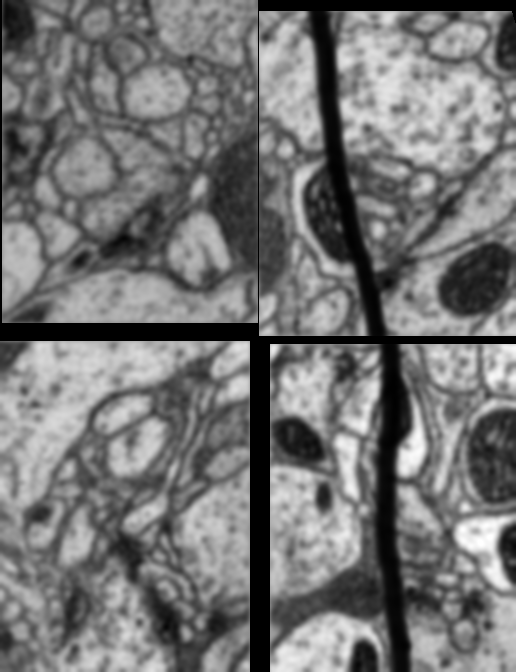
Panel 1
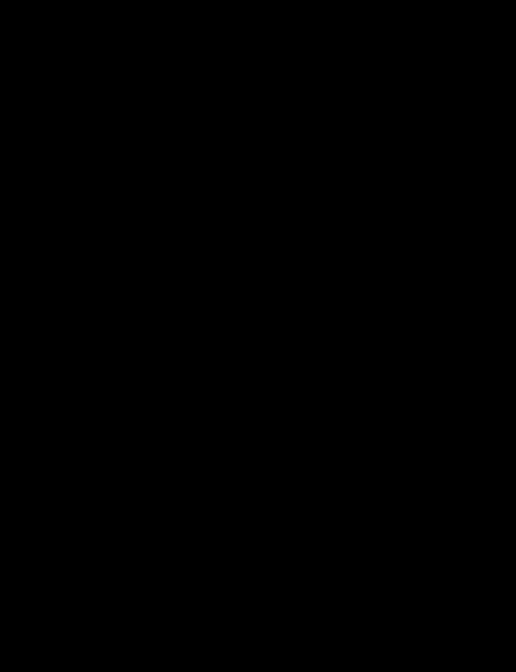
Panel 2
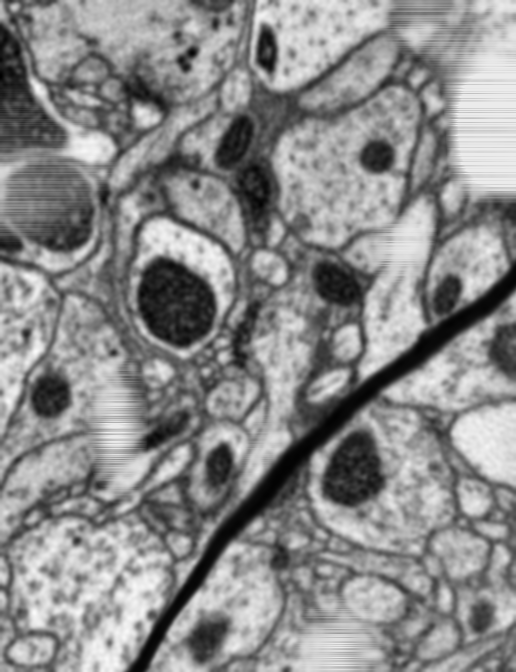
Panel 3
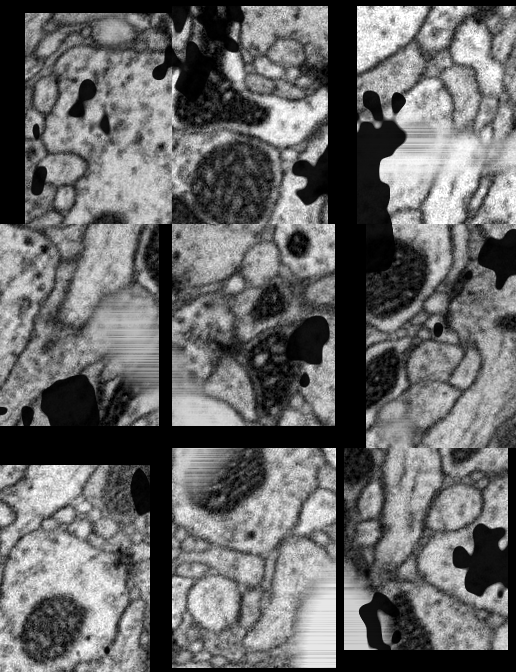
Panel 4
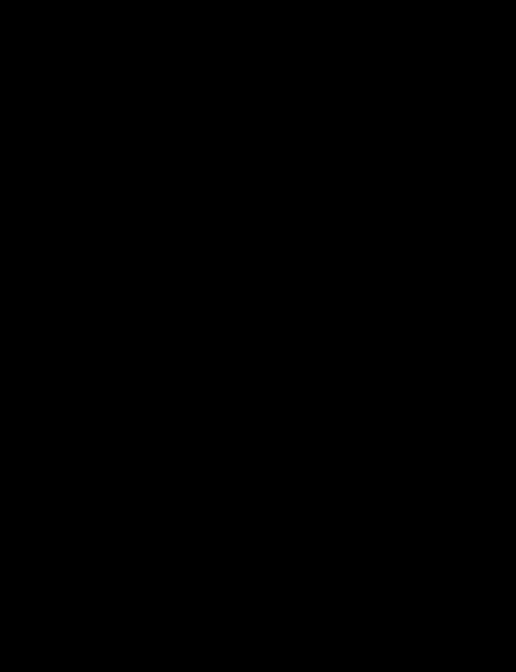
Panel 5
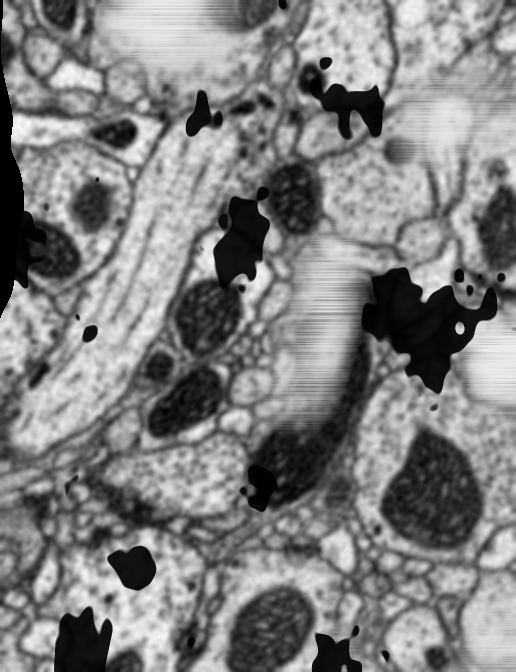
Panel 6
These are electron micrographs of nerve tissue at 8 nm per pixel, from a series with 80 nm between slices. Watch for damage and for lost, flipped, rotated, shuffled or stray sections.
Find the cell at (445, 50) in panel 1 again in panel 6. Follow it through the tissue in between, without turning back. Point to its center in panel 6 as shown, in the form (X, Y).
(45, 640)

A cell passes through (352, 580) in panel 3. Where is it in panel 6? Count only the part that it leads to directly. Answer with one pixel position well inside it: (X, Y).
(416, 643)

